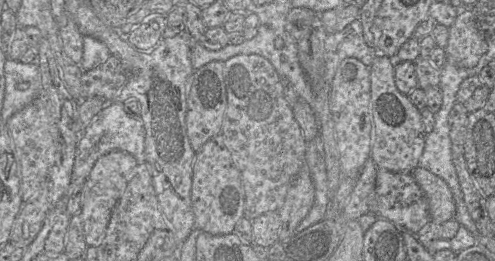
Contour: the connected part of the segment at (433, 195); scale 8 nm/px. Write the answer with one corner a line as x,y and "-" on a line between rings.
416,167
409,173
428,200
432,220
441,225
449,220
453,220
456,206
447,183
421,167

